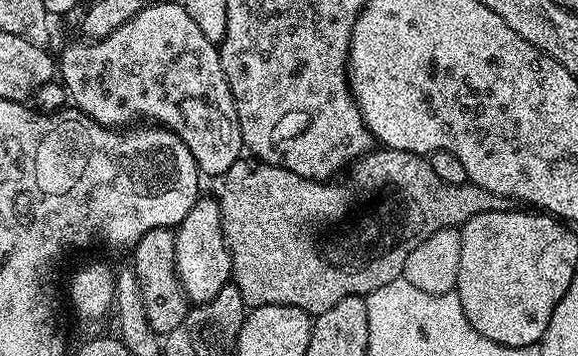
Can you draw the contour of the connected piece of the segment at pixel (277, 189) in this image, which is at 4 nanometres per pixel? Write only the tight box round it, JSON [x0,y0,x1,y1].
[217,149,511,317]

